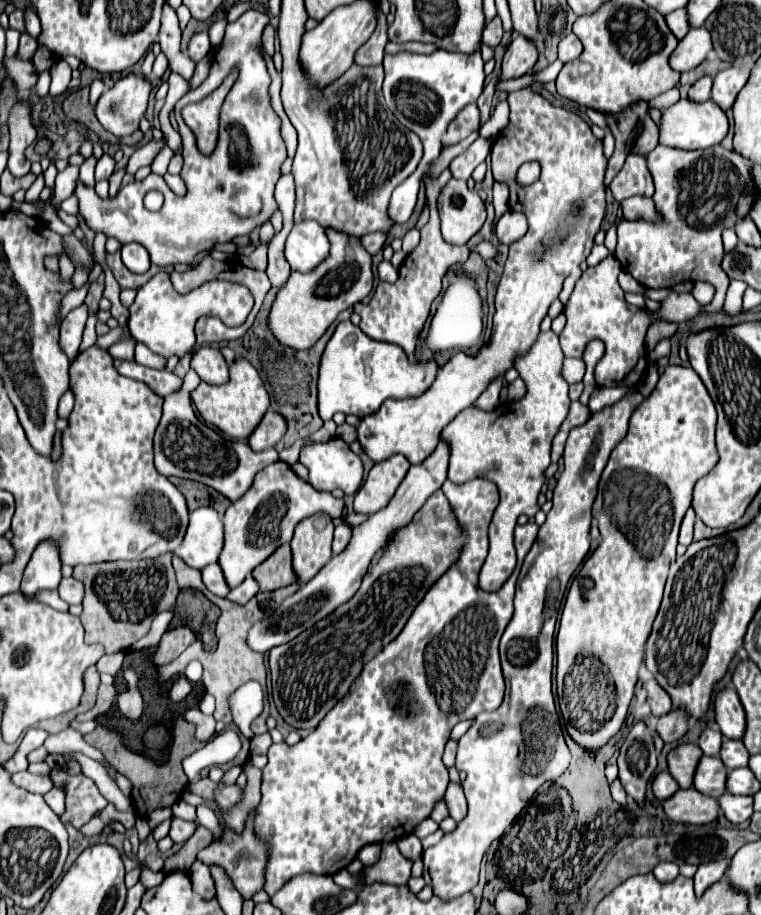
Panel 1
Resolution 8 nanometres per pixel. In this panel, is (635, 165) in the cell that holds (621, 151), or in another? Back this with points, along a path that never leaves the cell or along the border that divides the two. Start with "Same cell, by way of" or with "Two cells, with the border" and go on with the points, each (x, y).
Two cells, with the border (609, 187), (612, 180), (622, 169), (629, 154)

